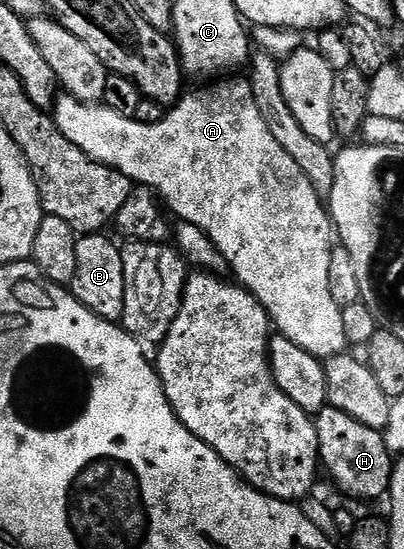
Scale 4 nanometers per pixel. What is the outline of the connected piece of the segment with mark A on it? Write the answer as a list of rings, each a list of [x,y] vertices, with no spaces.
[[[226,77],[221,81],[199,86],[199,91],[194,91],[191,95],[183,94],[178,102],[163,114],[158,124],[141,124],[134,118],[120,117],[120,113],[112,113],[112,109],[107,107],[81,103],[79,99],[73,99],[65,93],[59,94],[55,98],[52,118],[58,124],[58,131],[64,133],[64,137],[68,137],[68,141],[72,141],[72,145],[76,145],[86,156],[95,159],[98,163],[115,167],[120,173],[124,173],[124,177],[130,179],[131,184],[153,191],[155,196],[168,208],[171,216],[179,215],[177,218],[181,222],[196,225],[196,229],[204,232],[212,241],[212,245],[216,245],[216,249],[224,257],[229,274],[234,274],[235,276],[231,276],[254,295],[256,301],[260,301],[262,308],[269,313],[271,324],[276,328],[277,334],[288,337],[288,341],[296,341],[296,345],[300,345],[300,349],[325,361],[332,358],[333,355],[343,354],[348,347],[344,337],[342,308],[336,305],[336,301],[332,301],[332,293],[328,290],[328,261],[332,244],[336,239],[330,212],[323,196],[316,193],[312,181],[308,181],[308,177],[304,177],[300,165],[296,165],[296,161],[292,161],[292,157],[288,157],[288,153],[284,153],[284,149],[280,149],[276,137],[272,137],[272,133],[268,133],[268,125],[264,125],[264,117],[260,117],[260,109],[256,109],[256,97],[252,97],[249,82],[245,78],[234,78],[238,77]]]

